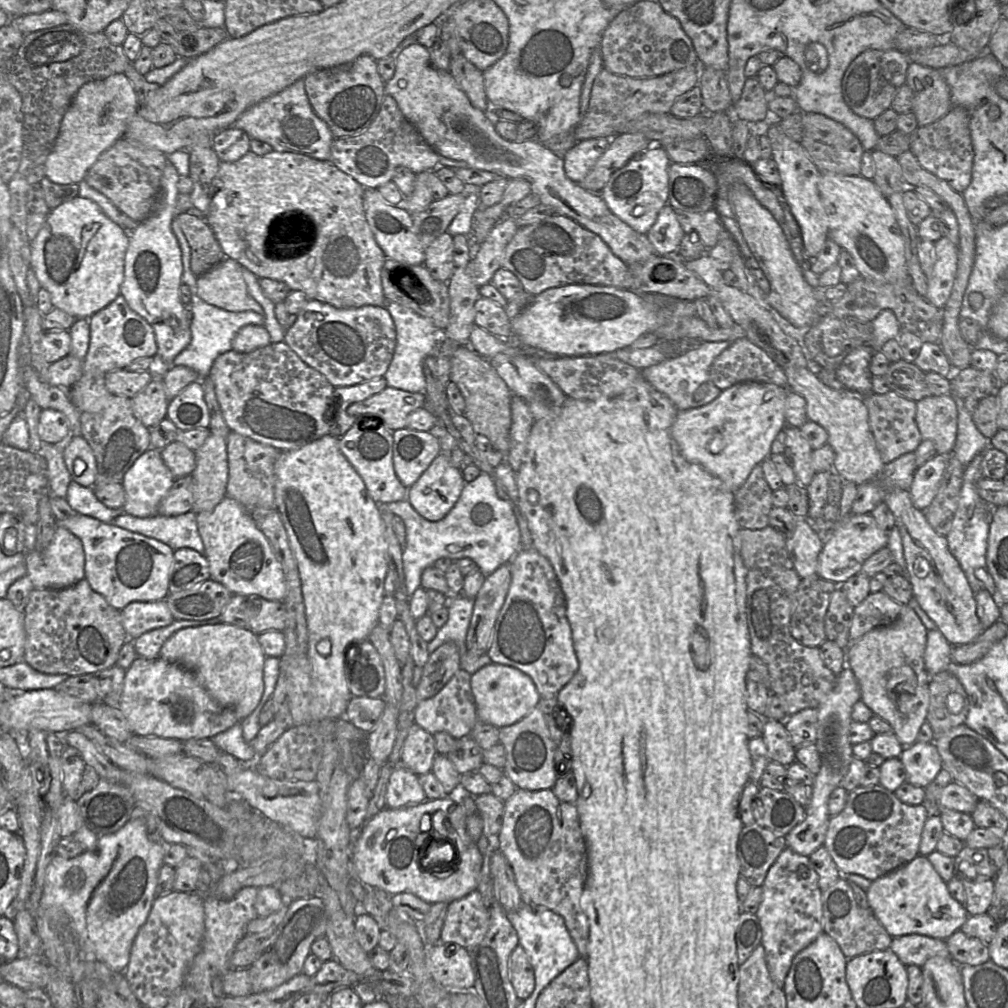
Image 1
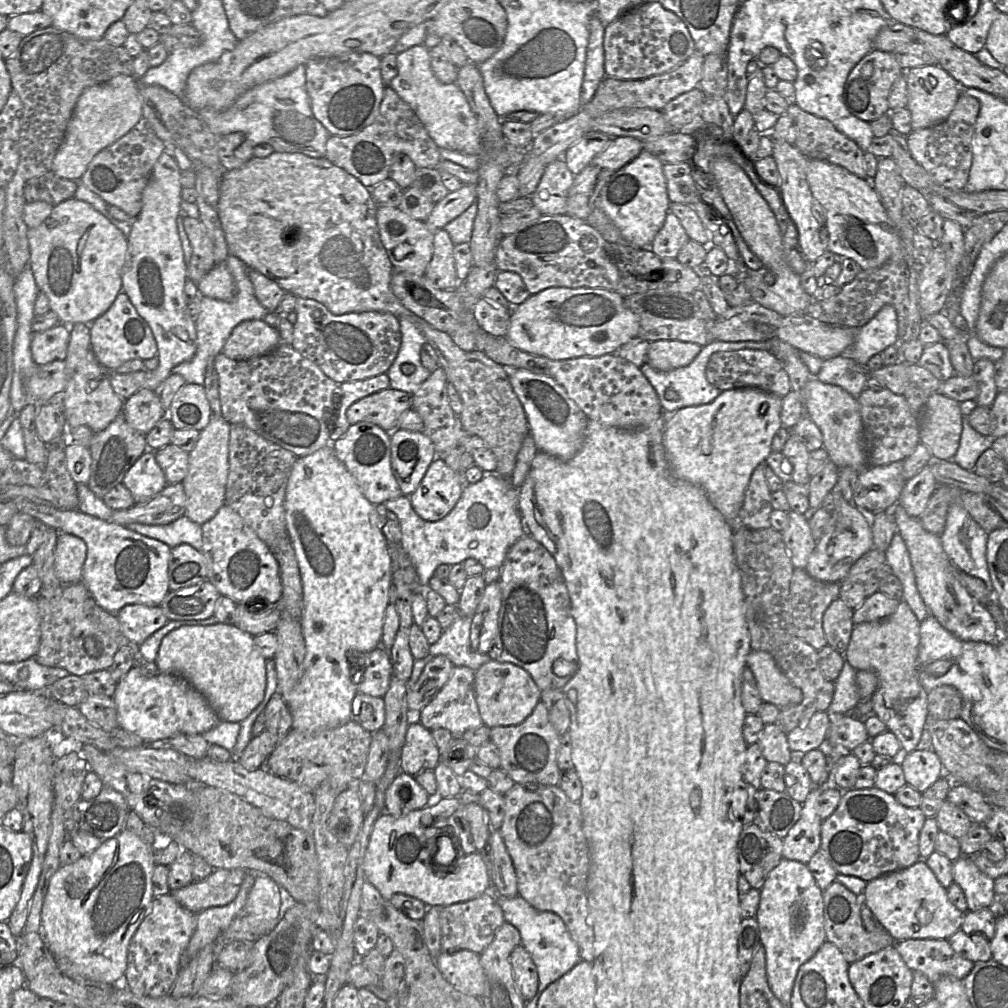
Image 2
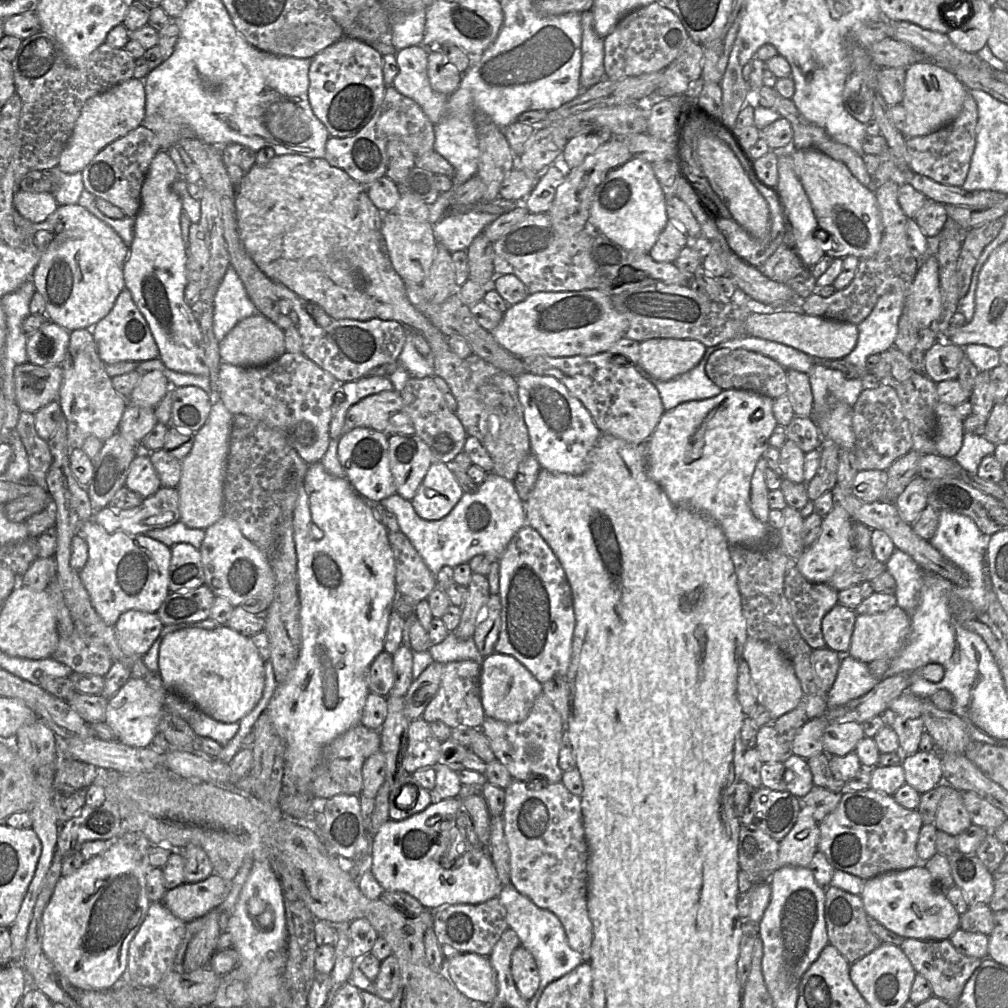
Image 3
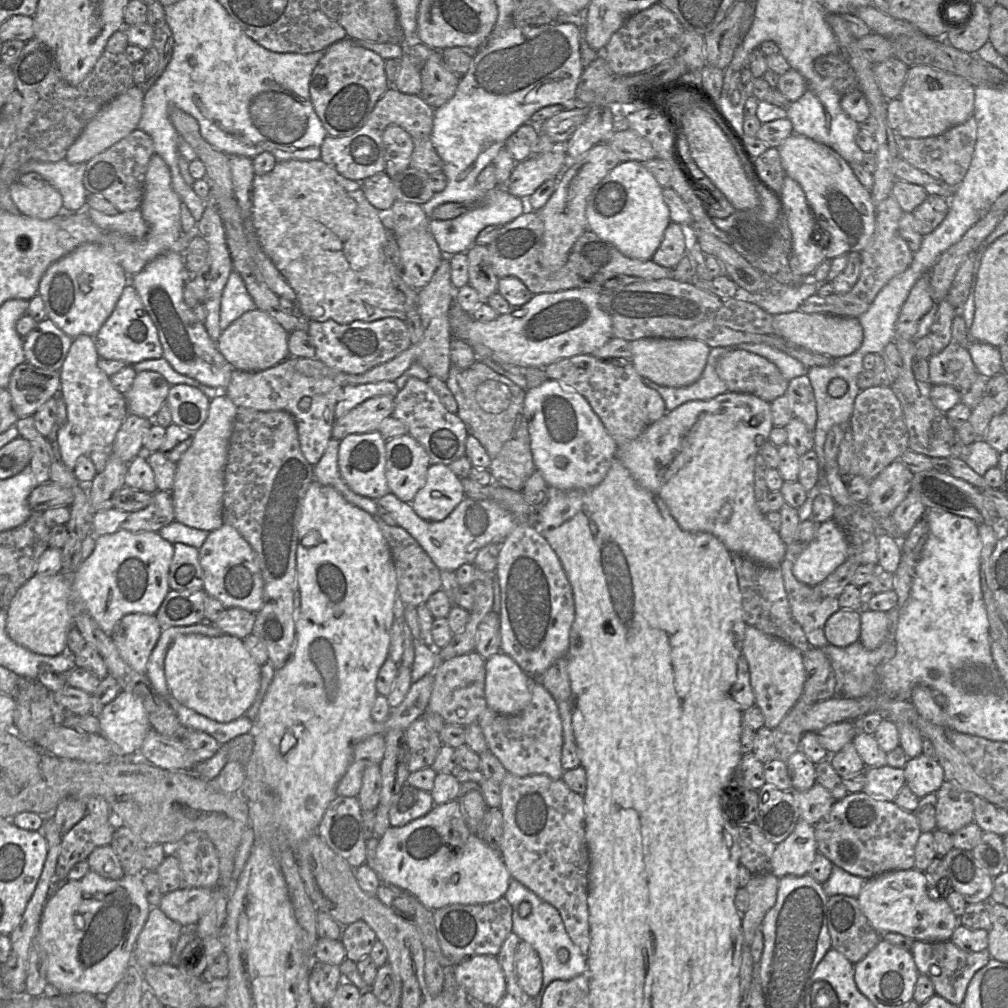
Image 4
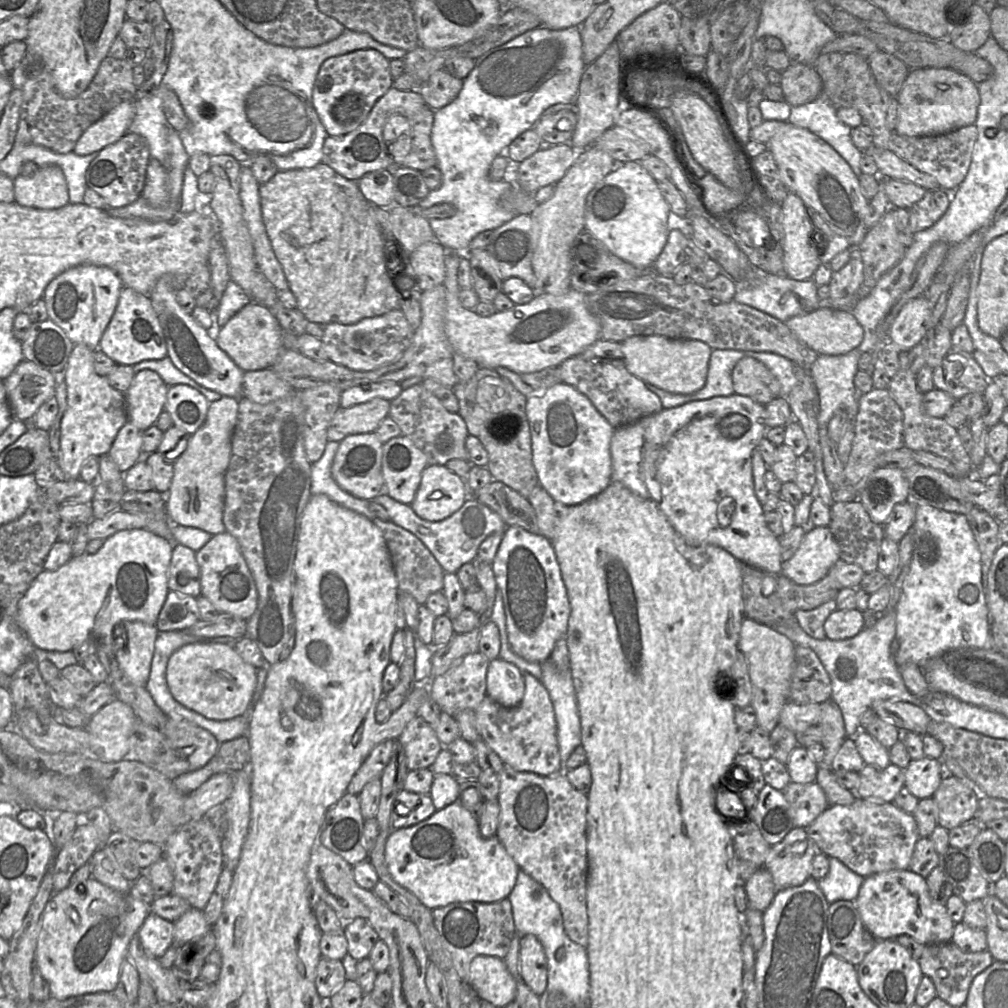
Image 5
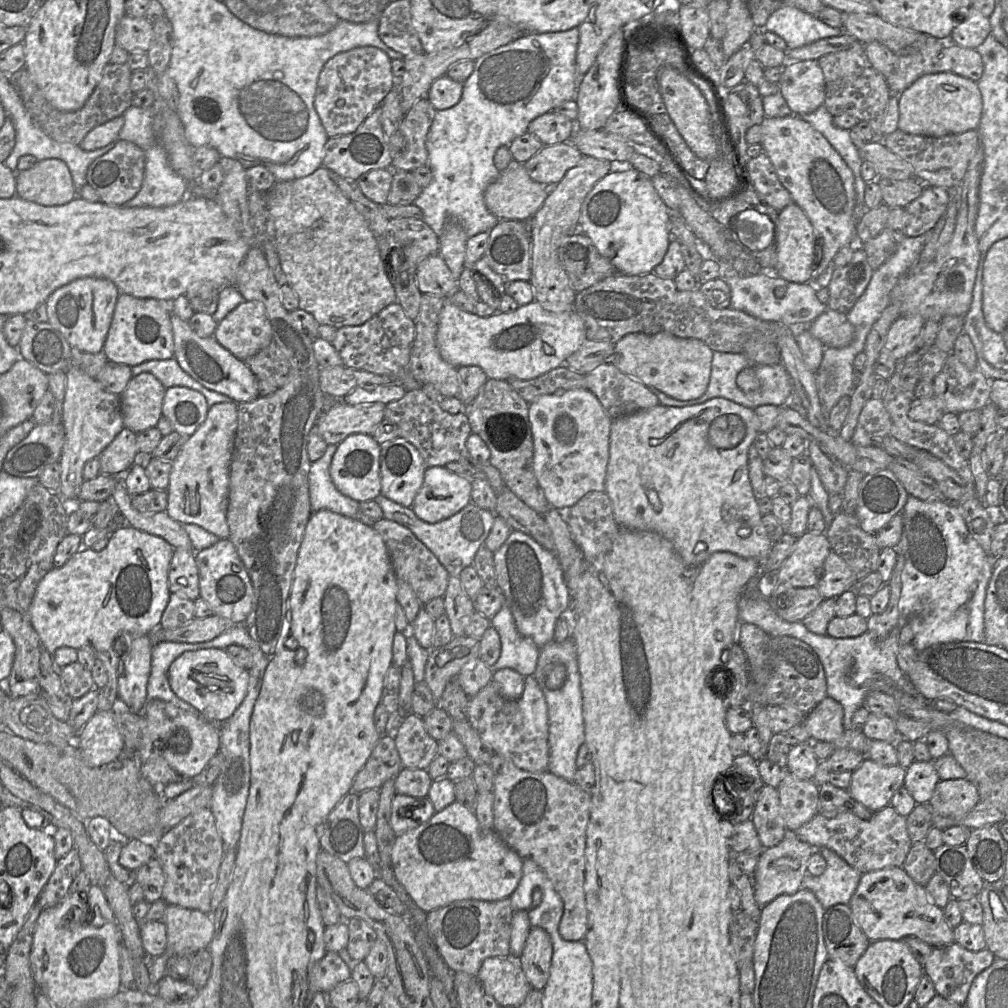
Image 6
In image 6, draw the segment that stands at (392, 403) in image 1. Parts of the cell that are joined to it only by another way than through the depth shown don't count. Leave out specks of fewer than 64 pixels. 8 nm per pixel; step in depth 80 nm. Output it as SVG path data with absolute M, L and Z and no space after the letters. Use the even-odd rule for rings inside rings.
M335 401L317 421L318 430L327 445L338 445L353 434L372 434L385 418L383 403L349 405Z

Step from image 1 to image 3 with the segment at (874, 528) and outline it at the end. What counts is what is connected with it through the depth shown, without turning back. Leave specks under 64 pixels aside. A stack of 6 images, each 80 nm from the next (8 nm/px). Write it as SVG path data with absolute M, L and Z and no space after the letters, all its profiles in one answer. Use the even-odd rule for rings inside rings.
M838 503L823 518L821 532L816 542L807 548L797 560L796 566L800 574L812 583L828 583L832 576L841 569L857 551L853 541L853 519Z

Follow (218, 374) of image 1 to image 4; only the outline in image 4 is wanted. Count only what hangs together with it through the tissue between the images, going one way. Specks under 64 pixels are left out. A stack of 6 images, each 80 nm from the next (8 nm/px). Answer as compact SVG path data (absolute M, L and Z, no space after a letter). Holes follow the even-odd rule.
M286 358L261 371L249 372L233 369L231 379L223 393L237 407L257 411L283 410L290 413L296 422L301 452L307 462L314 466L322 457L332 438L334 411L341 398L342 387L329 378L313 378L301 374L291 364L291 358Z

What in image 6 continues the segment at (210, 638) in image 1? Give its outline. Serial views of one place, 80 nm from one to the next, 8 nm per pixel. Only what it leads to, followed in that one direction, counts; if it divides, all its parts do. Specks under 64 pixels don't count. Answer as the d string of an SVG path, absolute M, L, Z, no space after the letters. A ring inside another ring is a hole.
M207 648L179 655L169 666L168 681L174 694L197 709L200 716L221 724L232 716L244 699L249 674L231 659L225 649Z

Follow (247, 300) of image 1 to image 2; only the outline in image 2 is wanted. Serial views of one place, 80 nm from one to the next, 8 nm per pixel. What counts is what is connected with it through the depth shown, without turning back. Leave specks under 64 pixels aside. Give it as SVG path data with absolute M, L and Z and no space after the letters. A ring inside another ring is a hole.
M217 263L198 283L200 296L230 302L237 296L237 285L225 263Z

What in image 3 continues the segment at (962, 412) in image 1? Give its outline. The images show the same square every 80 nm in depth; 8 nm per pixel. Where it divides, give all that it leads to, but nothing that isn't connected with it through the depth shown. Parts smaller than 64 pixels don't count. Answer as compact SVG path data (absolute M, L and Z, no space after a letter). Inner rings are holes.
M964 432L962 447L953 459L965 471L976 475L982 459L993 455L995 447L985 436Z

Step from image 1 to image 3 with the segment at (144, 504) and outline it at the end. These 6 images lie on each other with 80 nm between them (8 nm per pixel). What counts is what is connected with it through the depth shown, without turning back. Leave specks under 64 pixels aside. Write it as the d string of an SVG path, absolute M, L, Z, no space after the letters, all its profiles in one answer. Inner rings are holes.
M139 452L133 459L126 476L125 486L143 498L153 495L161 487L148 453Z

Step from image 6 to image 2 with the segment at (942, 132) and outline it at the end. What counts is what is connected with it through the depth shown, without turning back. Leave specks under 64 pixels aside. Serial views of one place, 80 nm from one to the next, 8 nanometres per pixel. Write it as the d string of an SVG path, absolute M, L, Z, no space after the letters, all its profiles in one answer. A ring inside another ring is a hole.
M939 65L911 68L906 71L906 81L909 97L907 109L911 113L912 130L929 128L945 121L963 90L959 83Z

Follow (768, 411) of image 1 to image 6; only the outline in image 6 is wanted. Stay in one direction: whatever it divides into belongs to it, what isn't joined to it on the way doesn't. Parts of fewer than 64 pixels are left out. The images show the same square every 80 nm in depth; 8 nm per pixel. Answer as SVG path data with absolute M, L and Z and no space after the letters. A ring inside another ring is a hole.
M716 397L704 403L672 407L658 404L647 410L638 411L612 419L609 441L609 461L605 477L605 492L611 500L616 523L622 529L652 531L669 540L681 558L689 566L704 563L711 554L719 551L731 552L743 558L753 558L762 564L769 556L774 542L769 538L762 523L762 514L755 498L748 472L748 450L754 443L758 431L758 420L754 409L747 408L731 400Z

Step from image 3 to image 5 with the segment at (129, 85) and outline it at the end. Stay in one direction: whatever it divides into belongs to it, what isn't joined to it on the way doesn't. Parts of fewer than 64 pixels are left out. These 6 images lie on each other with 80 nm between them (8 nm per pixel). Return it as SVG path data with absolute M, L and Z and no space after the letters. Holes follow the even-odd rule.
M136 100L124 101L93 123L78 139L73 152L84 156L100 152L126 133L136 113Z

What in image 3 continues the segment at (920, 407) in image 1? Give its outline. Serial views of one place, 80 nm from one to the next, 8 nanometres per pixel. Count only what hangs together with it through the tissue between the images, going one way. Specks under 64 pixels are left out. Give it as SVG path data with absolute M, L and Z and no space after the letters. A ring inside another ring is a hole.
M937 402L935 406L937 454L949 459L955 457L963 444L963 420L958 416L955 407Z

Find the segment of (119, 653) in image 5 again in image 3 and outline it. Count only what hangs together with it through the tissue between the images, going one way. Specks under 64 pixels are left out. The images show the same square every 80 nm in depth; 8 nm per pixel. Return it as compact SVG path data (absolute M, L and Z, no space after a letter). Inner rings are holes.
M128 610L119 616L114 630L125 655L143 657L163 627L157 613Z

